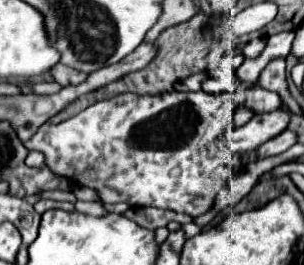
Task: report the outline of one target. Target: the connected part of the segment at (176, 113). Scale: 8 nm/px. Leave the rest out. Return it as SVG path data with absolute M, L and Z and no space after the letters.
M257 86L255 90L245 90L241 94L221 92L165 92L159 96L139 96L139 94L119 94L109 100L95 102L93 106L81 110L77 116L61 124L43 124L37 134L25 142L29 150L39 150L47 158L47 166L63 178L75 180L79 186L89 186L99 192L105 204L129 202L131 206L155 206L163 210L183 212L197 218L211 210L217 192L223 188L221 174L217 172L221 162L213 162L213 154L207 150L209 140L221 136L225 128L233 126L233 112L237 104L245 104L255 110L255 114L271 112L281 106L277 92Z

